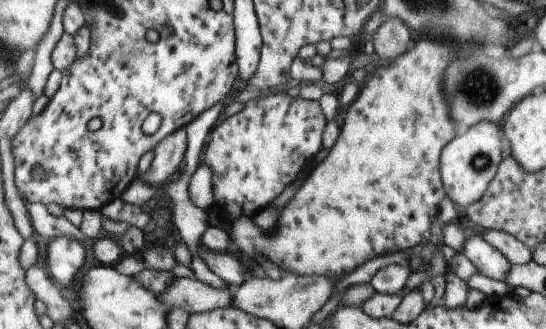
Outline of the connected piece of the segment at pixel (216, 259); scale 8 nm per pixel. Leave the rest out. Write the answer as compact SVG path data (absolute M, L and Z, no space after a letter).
M202 239L192 245L190 250L193 258L202 257L210 271L226 280L230 287L242 285L246 281L244 269L236 257L232 257L228 253L216 253L208 248L204 249L204 246Z

